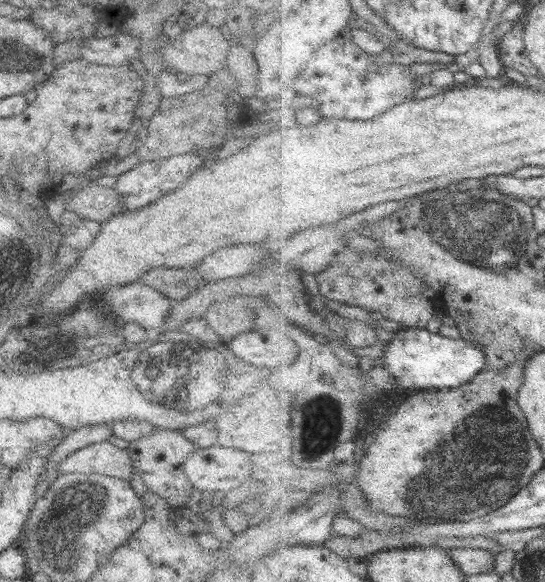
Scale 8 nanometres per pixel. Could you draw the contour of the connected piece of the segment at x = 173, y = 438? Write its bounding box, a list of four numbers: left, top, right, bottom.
[127,427,199,507]

